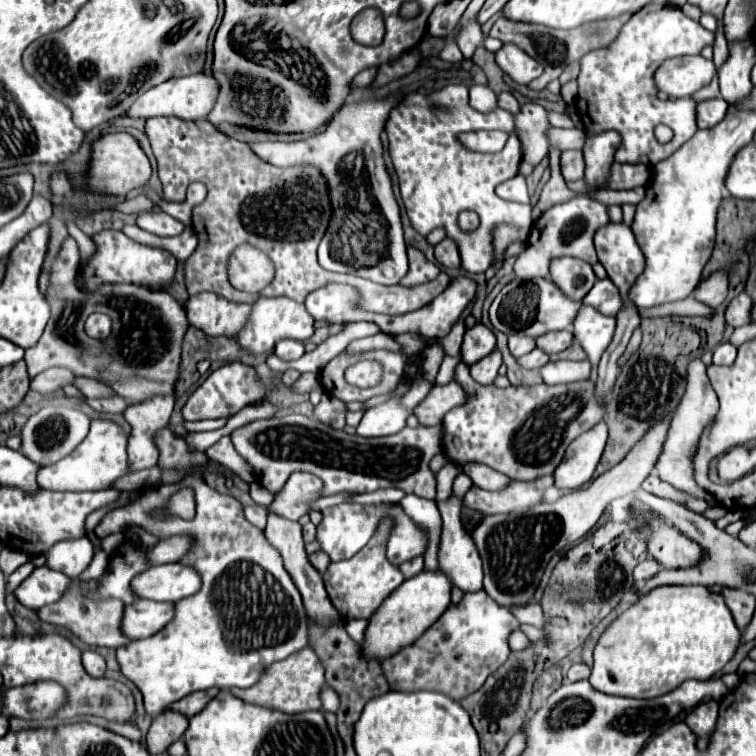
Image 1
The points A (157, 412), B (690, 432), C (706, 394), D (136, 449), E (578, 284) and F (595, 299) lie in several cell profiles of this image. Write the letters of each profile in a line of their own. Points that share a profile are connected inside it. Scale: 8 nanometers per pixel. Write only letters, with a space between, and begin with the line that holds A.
A D
B C
E
F

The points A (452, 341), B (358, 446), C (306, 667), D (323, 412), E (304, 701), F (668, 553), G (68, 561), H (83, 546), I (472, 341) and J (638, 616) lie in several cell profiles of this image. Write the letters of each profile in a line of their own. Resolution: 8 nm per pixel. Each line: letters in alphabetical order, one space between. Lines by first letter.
A
B
C E
D
F
G H
I
J

